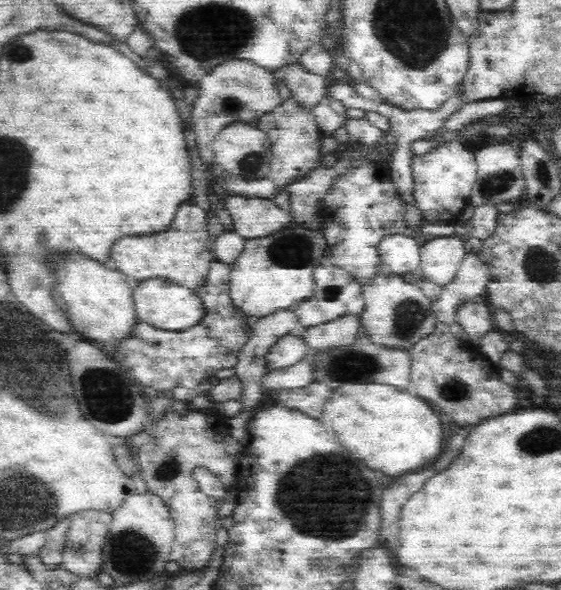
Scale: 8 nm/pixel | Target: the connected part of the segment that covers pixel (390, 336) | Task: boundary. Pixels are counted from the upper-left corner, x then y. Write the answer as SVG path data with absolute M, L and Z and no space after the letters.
M378 271L366 278L358 279L364 292L365 308L363 325L367 328L371 342L390 346L411 345L430 335L435 329L436 319L432 313L431 299L424 295L418 283L408 282L403 274L391 272L388 276Z

